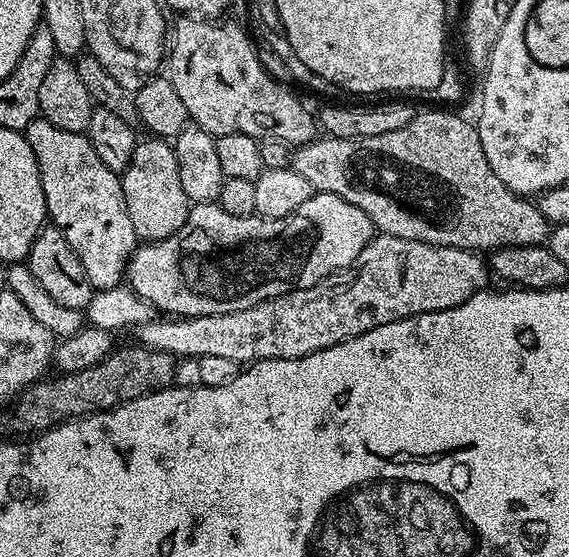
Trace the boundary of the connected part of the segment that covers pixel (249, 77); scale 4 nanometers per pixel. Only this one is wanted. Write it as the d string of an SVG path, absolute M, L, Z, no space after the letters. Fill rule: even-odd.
M181 16L176 19L177 27L171 30L171 45L167 50L167 77L171 80L171 84L175 84L175 92L179 92L180 98L183 99L183 105L186 106L190 119L200 130L205 130L208 134L220 136L222 134L230 134L231 132L239 132L246 134L258 140L272 140L275 142L285 143L290 148L305 146L308 142L312 142L319 134L319 122L295 95L292 94L290 87L284 81L278 81L265 70L264 65L258 54L258 47L255 45L254 39L249 39L243 31L237 26L220 26L220 21L206 20L201 16Z

